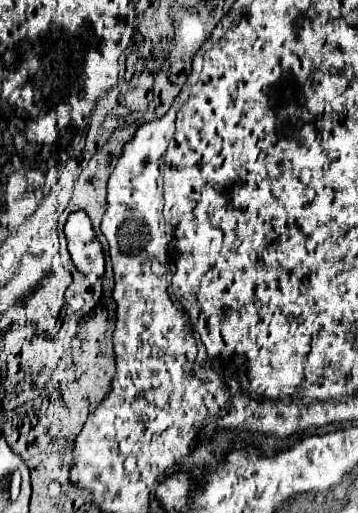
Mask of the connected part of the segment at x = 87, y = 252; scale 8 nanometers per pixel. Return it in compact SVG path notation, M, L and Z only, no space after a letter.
M76 211L68 217L64 235L76 271L86 277L104 277L104 251L94 237L92 223L84 211Z

